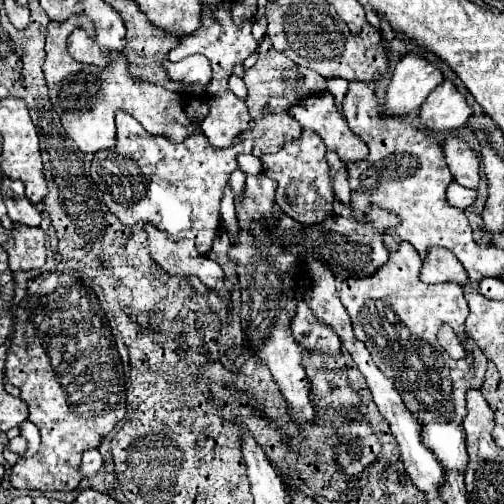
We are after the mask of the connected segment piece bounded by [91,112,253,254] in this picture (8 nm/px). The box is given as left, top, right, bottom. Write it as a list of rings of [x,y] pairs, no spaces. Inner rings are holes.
[[[127,112],[115,114],[117,122],[117,144],[111,150],[97,152],[91,162],[91,176],[99,190],[103,192],[103,200],[107,208],[127,226],[133,224],[153,224],[173,240],[191,238],[201,254],[211,250],[211,242],[215,232],[219,230],[219,204],[225,190],[225,184],[231,172],[237,168],[237,154],[251,152],[251,140],[243,140],[231,148],[215,148],[209,144],[203,132],[199,136],[191,136],[185,144],[173,144],[163,136],[151,136],[145,128]]]

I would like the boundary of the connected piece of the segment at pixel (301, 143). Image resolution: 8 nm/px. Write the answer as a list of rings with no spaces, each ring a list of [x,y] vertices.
[[[303,128],[301,136],[293,142],[283,144],[279,152],[261,156],[263,172],[279,184],[275,202],[301,226],[321,224],[323,220],[333,216],[335,198],[331,192],[331,174],[325,160],[325,150],[327,148],[323,140],[319,140],[319,136],[315,136],[315,132],[311,132],[309,128]]]

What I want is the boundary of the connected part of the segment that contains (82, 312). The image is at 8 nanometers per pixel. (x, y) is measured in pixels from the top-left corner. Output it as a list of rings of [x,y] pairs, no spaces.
[[[45,272],[29,280],[27,294],[15,308],[15,334],[5,356],[5,376],[13,386],[21,390],[21,400],[29,408],[29,420],[41,432],[39,450],[31,458],[21,458],[11,468],[11,486],[17,490],[75,490],[83,478],[81,454],[85,450],[97,448],[103,436],[109,434],[117,426],[117,422],[125,418],[127,402],[125,372],[113,340],[113,332],[105,322],[103,308],[95,292],[77,276],[63,272]]]

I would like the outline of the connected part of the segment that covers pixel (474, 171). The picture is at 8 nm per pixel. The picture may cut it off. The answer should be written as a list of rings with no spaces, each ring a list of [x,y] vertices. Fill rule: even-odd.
[[[449,136],[441,144],[445,152],[447,166],[455,178],[465,188],[477,188],[479,186],[479,154],[467,144],[467,140],[459,140],[459,136]]]

